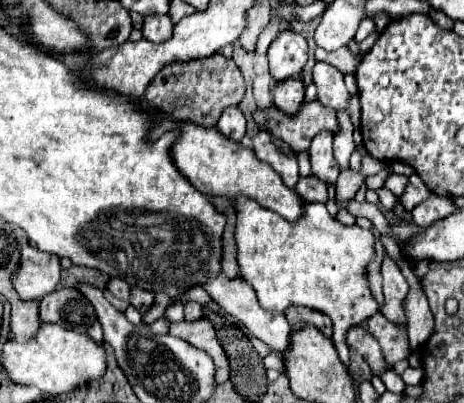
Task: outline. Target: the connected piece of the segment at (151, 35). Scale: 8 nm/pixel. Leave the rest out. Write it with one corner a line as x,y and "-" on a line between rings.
147,16
143,24
143,38
149,42
165,42
173,36
173,20
171,16

